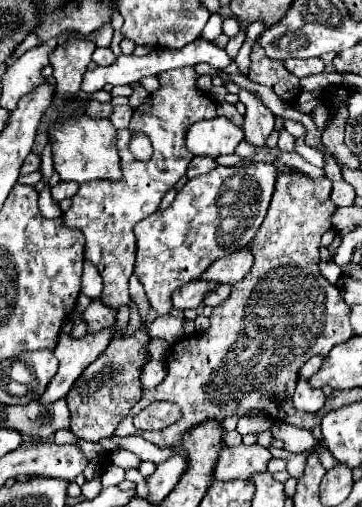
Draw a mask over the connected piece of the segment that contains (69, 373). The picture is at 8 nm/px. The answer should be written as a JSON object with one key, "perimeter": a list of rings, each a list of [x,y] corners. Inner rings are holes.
{"perimeter":[[[111,325],[107,329],[101,329],[99,333],[85,335],[81,339],[73,339],[69,335],[61,335],[59,343],[55,347],[55,357],[59,359],[59,371],[57,377],[49,383],[49,389],[41,395],[41,403],[49,405],[49,401],[63,399],[69,391],[69,385],[81,375],[81,369],[89,365],[89,361],[95,361],[111,343],[113,335],[117,333],[117,327]]]}

